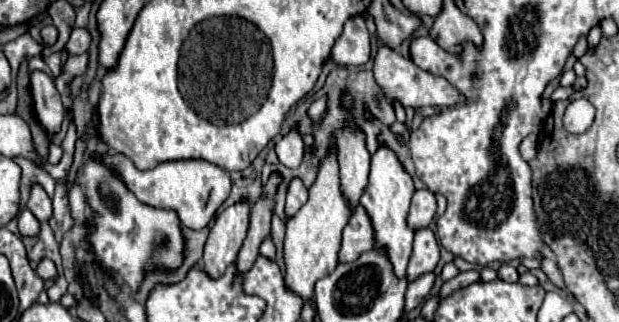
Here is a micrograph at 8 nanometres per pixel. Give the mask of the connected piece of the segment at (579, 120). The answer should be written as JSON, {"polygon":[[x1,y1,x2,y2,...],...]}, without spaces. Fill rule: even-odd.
{"polygon":[[586,98,572,100,564,114,566,130,572,134,582,134,590,128,590,122,594,120,594,106]]}

